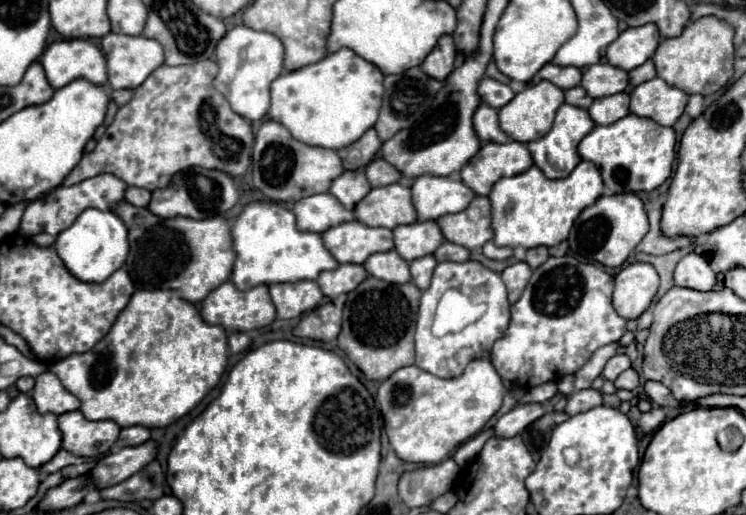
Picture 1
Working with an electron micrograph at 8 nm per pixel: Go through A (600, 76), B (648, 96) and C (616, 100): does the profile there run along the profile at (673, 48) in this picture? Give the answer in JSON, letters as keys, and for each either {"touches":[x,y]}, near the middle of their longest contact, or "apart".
{"A":"apart","B":{"touches":[672,86]},"C":"apart"}

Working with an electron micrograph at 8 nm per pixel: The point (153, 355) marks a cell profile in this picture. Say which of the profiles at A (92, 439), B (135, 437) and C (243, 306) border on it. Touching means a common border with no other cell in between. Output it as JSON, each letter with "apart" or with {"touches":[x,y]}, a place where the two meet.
{"A":{"touches":[101,419]},"B":{"touches":[137,424]},"C":{"touches":[208,322]}}

